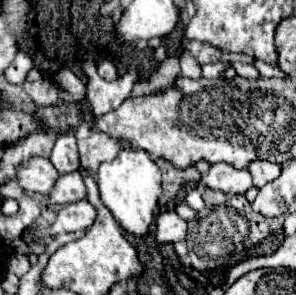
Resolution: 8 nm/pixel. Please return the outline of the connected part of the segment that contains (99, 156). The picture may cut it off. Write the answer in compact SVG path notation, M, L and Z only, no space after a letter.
M83 119L77 128L77 144L81 152L81 168L79 172L85 176L87 172L95 172L101 162L111 162L117 158L121 150L127 148L125 140L113 138L105 132L91 132L89 122Z

